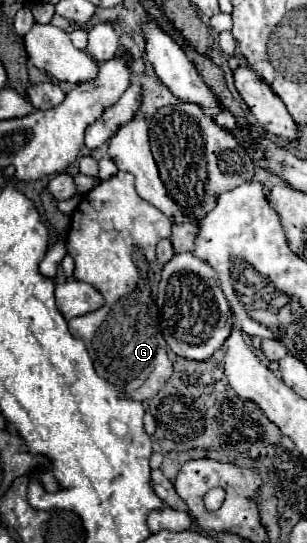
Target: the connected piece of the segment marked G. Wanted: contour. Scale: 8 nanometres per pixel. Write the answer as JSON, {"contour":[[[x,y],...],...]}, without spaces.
{"contour":[[[117,172],[113,178],[99,182],[93,190],[83,194],[79,208],[71,216],[71,228],[67,234],[67,252],[75,260],[73,276],[91,284],[105,300],[99,310],[67,320],[69,332],[73,338],[85,342],[95,372],[109,384],[117,386],[123,398],[139,402],[151,400],[173,374],[173,364],[165,350],[167,342],[159,330],[159,312],[155,306],[157,282],[161,280],[161,266],[155,258],[155,246],[161,238],[169,238],[169,234],[171,220],[137,194],[135,178],[129,172]]]}

